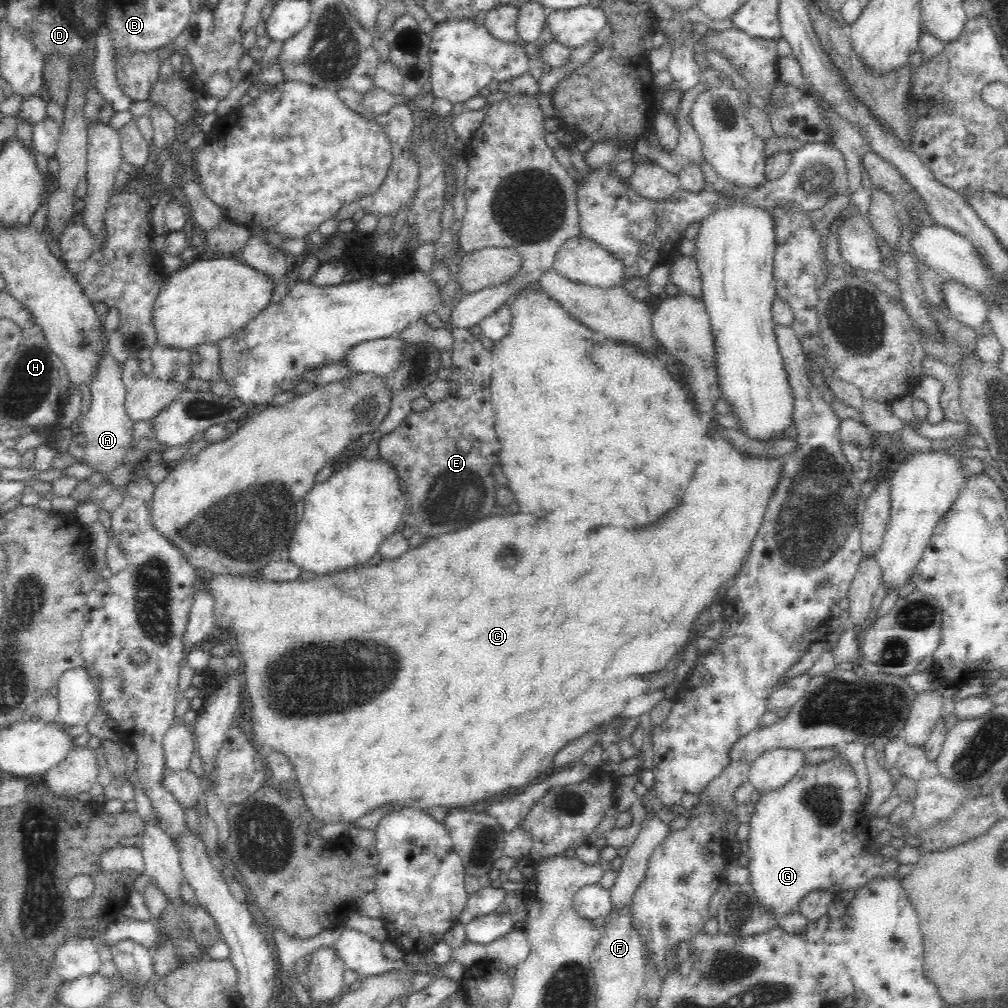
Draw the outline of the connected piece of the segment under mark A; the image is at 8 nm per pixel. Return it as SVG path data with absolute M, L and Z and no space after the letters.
M108 352L101 363L97 378L88 384L91 404L81 422L81 433L87 440L87 447L77 462L88 464L92 472L100 472L102 476L110 476L116 468L120 468L122 464L133 459L127 456L130 454L132 421L124 408L125 386L122 383L121 374L119 363Z

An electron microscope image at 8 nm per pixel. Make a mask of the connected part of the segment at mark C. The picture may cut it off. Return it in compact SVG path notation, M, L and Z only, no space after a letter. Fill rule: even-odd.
M679 293L674 298L667 297L651 314L650 322L661 354L675 368L674 374L687 391L693 409L698 412L698 418L706 424L706 434L702 436L702 442L708 442L700 450L698 468L694 470L684 500L678 502L656 522L642 528L622 530L600 526L590 532L584 532L582 540L582 532L574 524L554 526L544 518L524 512L490 514L470 524L470 528L460 528L450 534L438 534L434 538L427 537L428 540L420 546L409 548L398 558L382 559L382 562L375 566L369 563L361 564L316 574L309 580L277 581L257 573L212 573L206 580L202 577L197 580L199 589L213 600L213 625L236 638L234 647L237 647L244 658L245 684L248 686L254 710L251 722L254 743L262 750L272 749L286 753L286 757L294 766L302 795L318 819L324 819L326 824L353 824L362 816L386 804L393 804L395 808L402 805L418 807L426 811L434 806L448 809L465 807L490 796L520 790L534 781L534 778L550 771L553 758L560 748L592 732L598 725L622 712L627 702L622 702L618 690L614 688L614 682L618 678L660 672L668 666L670 660L679 656L678 649L686 646L692 638L692 620L696 620L704 608L715 603L722 585L736 576L742 566L742 560L747 557L752 541L762 526L770 498L780 482L786 455L768 458L760 454L754 456L750 452L742 452L740 448L730 444L725 428L716 421L716 404L723 399L724 393L717 373L716 339L712 321L701 296ZM570 534L578 536L578 544L568 544ZM582 542L588 546L588 550L578 548ZM608 560L614 560L614 564L618 566L608 566Z

